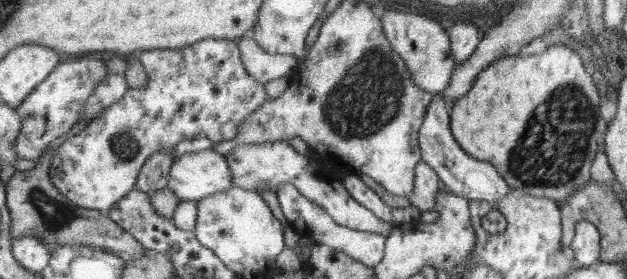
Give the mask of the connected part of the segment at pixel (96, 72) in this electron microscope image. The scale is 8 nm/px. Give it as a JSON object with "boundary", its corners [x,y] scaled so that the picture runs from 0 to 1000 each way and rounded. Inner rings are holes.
{"boundary":[[[132,208],[124,219],[99,219],[59,319],[26,394],[33,416],[33,480],[26,505],[32,566],[61,577],[77,534],[77,516],[108,480],[136,405],[136,373],[150,344],[152,323],[174,272],[167,215]]]}

